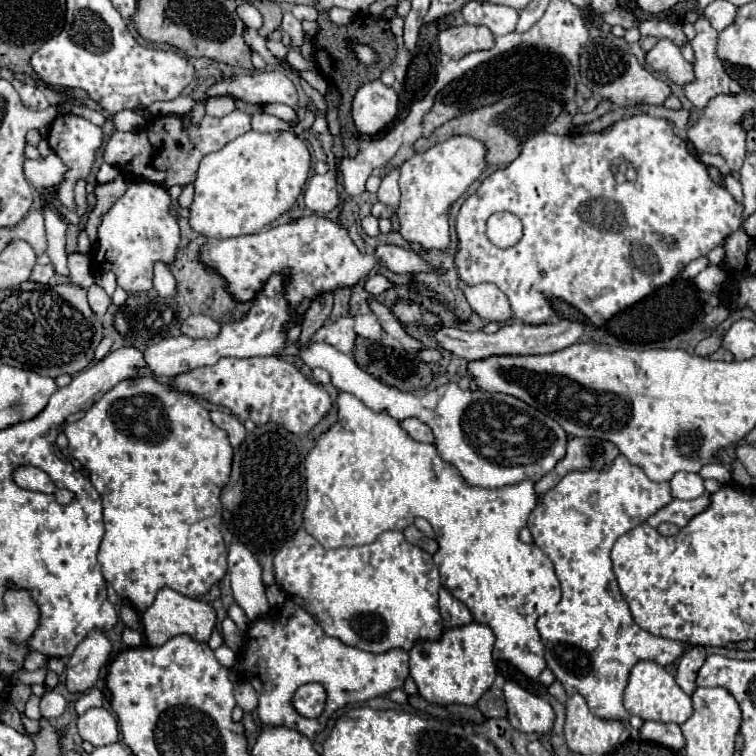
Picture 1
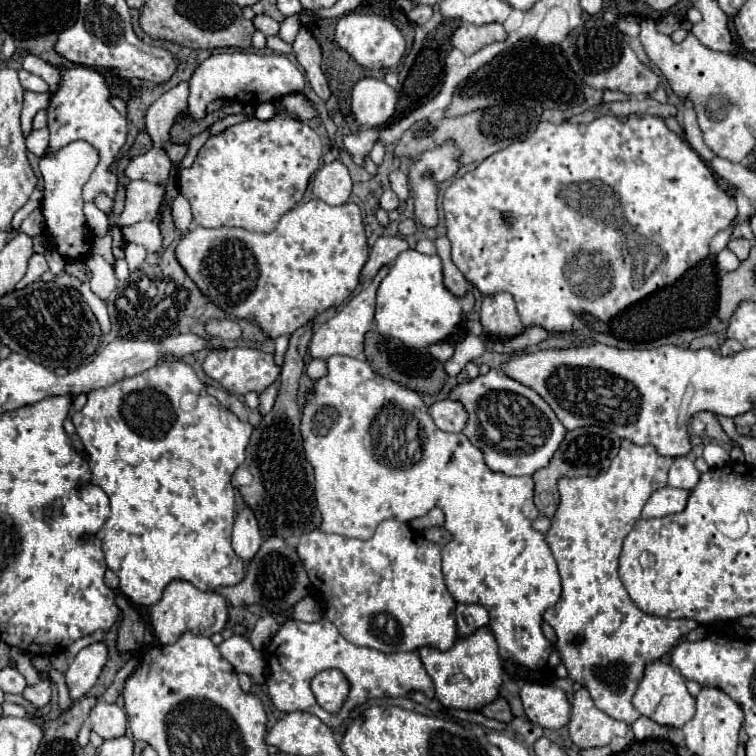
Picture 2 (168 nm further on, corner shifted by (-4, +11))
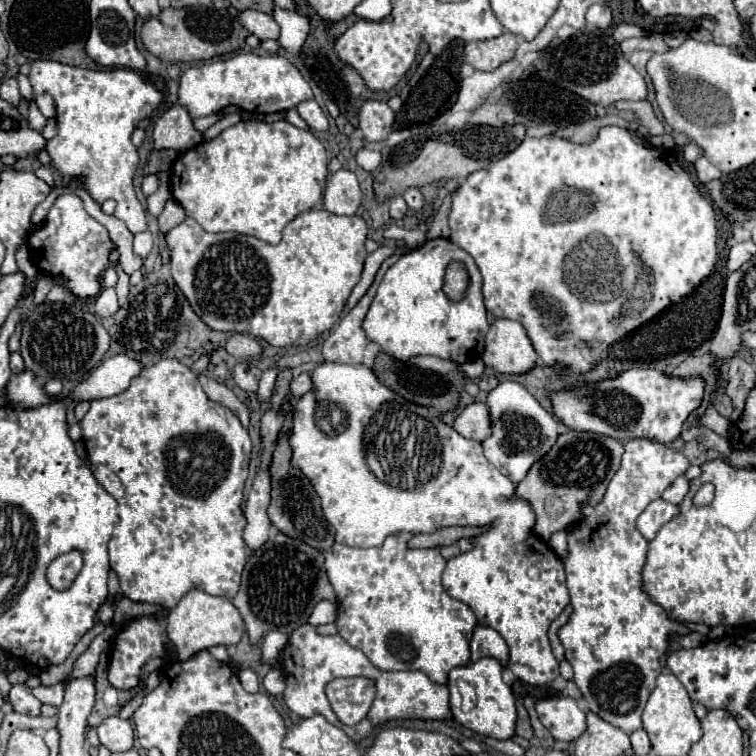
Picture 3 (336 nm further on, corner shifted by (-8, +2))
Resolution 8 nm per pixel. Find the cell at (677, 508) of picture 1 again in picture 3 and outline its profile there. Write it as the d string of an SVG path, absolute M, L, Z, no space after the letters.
M656 499L640 513L640 517L636 521L636 527L644 535L644 539L652 541L656 537L656 533L660 531L660 527L676 515L678 515L678 505L672 505L664 499Z

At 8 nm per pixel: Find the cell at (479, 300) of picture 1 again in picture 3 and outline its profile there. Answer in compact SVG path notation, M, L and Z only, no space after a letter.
M496 319L486 335L482 361L498 373L524 375L538 363L538 355L518 321Z

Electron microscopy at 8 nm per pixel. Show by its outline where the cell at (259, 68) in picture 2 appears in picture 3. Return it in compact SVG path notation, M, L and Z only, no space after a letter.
M238 53L226 57L214 57L196 67L190 67L180 77L178 103L188 109L192 119L212 115L228 105L236 105L248 113L264 115L274 111L286 111L298 107L298 103L312 99L312 89L300 71L280 55L260 55L260 53Z

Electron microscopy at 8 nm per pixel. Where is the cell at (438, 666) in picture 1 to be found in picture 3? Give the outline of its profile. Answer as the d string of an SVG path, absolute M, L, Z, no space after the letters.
M484 657L476 663L470 663L468 667L452 669L448 675L448 689L450 689L452 715L460 725L492 739L512 739L516 735L514 729L518 715L516 715L514 695L510 687L502 681L502 665L496 659Z

